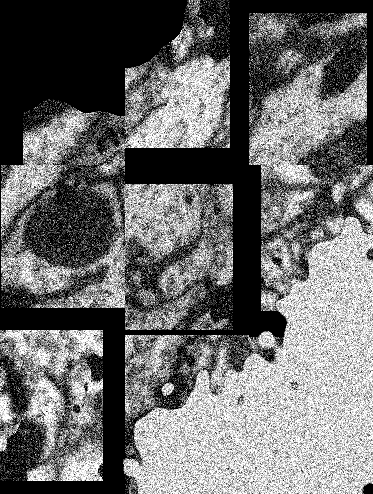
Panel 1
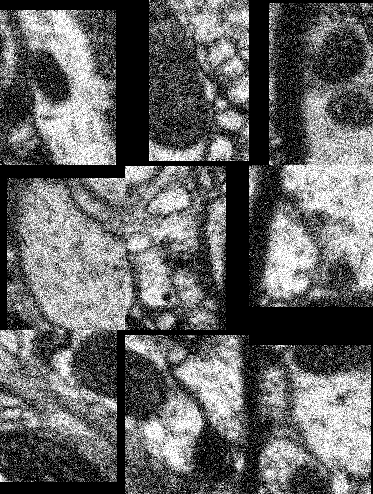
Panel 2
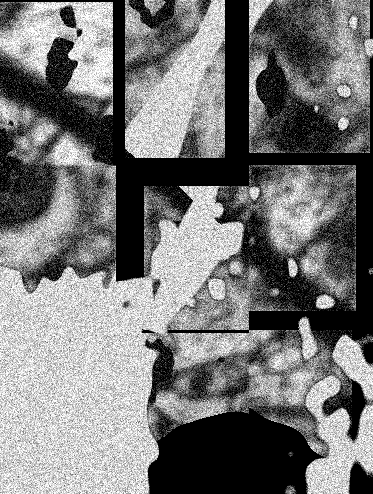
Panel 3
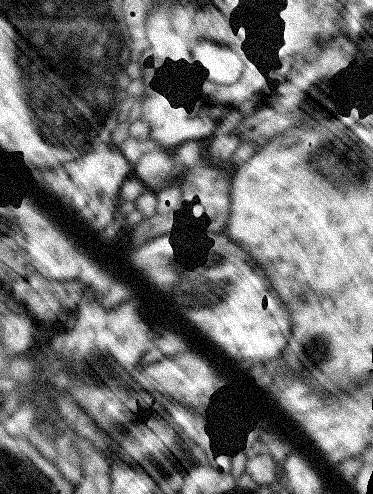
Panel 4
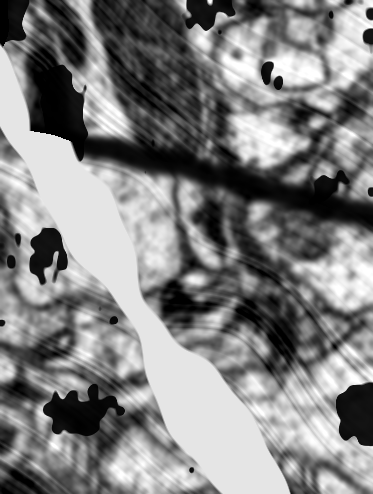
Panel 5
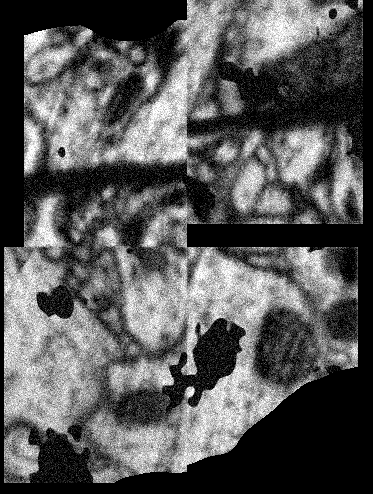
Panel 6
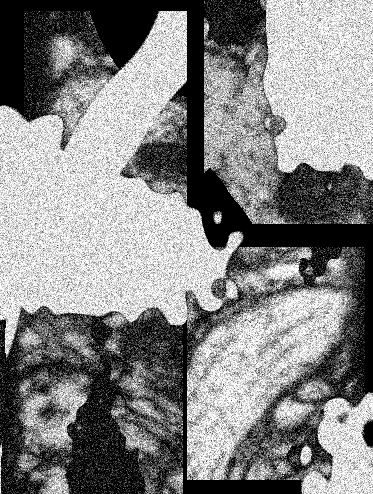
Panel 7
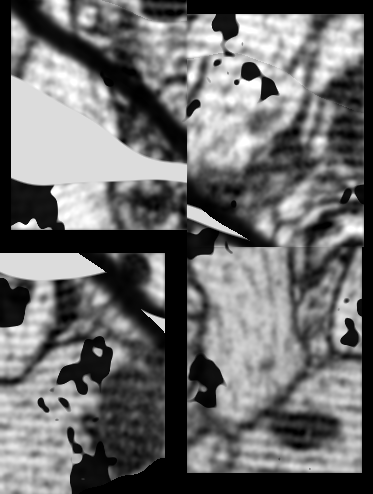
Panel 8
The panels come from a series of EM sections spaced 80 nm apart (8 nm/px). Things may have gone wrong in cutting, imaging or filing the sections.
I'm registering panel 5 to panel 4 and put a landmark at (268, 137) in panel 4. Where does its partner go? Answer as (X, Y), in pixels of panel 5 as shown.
(362, 149)

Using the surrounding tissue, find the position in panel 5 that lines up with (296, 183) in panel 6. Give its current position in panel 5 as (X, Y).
(296, 150)

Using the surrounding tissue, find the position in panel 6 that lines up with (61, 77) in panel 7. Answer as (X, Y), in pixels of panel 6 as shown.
(45, 126)

